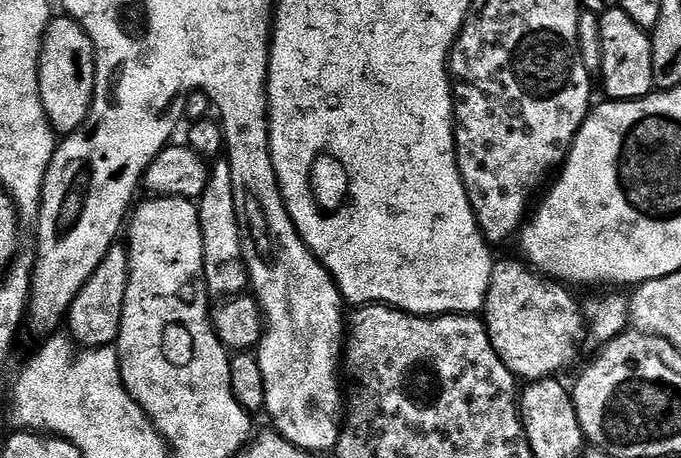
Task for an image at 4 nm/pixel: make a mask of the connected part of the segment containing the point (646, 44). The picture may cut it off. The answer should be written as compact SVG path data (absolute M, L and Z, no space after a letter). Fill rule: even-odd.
M620 7L600 16L602 30L602 66L598 73L604 79L604 92L609 101L640 100L653 91L654 62L652 61L652 37L633 22Z

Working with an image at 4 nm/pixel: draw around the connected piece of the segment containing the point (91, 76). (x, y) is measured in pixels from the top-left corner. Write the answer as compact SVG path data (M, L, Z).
M73 20L46 24L39 56L39 94L48 124L58 136L74 133L84 124L96 92L96 50L84 28Z

